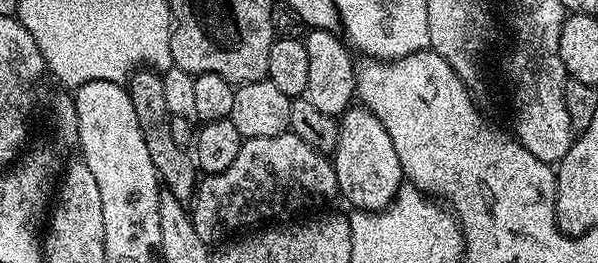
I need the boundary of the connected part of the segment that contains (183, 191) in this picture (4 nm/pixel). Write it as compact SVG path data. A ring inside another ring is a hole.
M143 68L135 71L128 80L127 90L135 109L136 118L140 123L140 130L144 132L144 142L148 147L148 156L158 170L159 177L167 193L175 196L183 204L189 203L197 189L199 171L193 155L173 139L171 120L173 115L165 101L164 84L159 73Z

